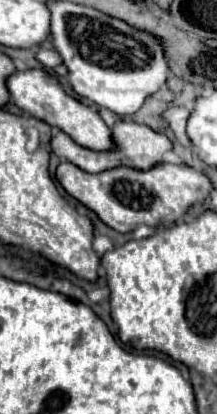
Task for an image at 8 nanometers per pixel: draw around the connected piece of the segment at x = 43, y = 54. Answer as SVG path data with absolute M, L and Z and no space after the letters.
M39 48L37 54L35 54L35 58L37 58L45 68L53 68L53 66L61 64L61 56L59 56L57 52L53 52L53 50L47 50L47 48Z

